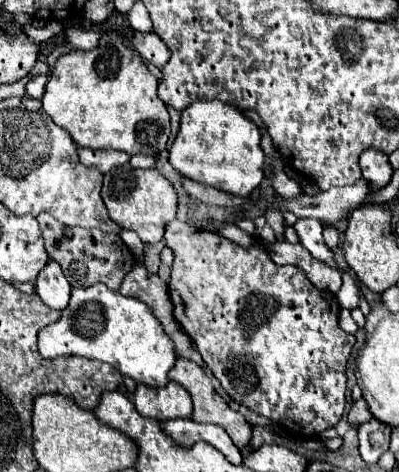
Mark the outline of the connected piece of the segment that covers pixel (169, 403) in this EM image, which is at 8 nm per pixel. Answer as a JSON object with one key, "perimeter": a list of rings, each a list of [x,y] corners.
{"perimeter":[[[168,382],[164,388],[138,384],[134,390],[134,406],[142,416],[154,420],[190,418],[192,414],[192,398],[176,382]]]}

